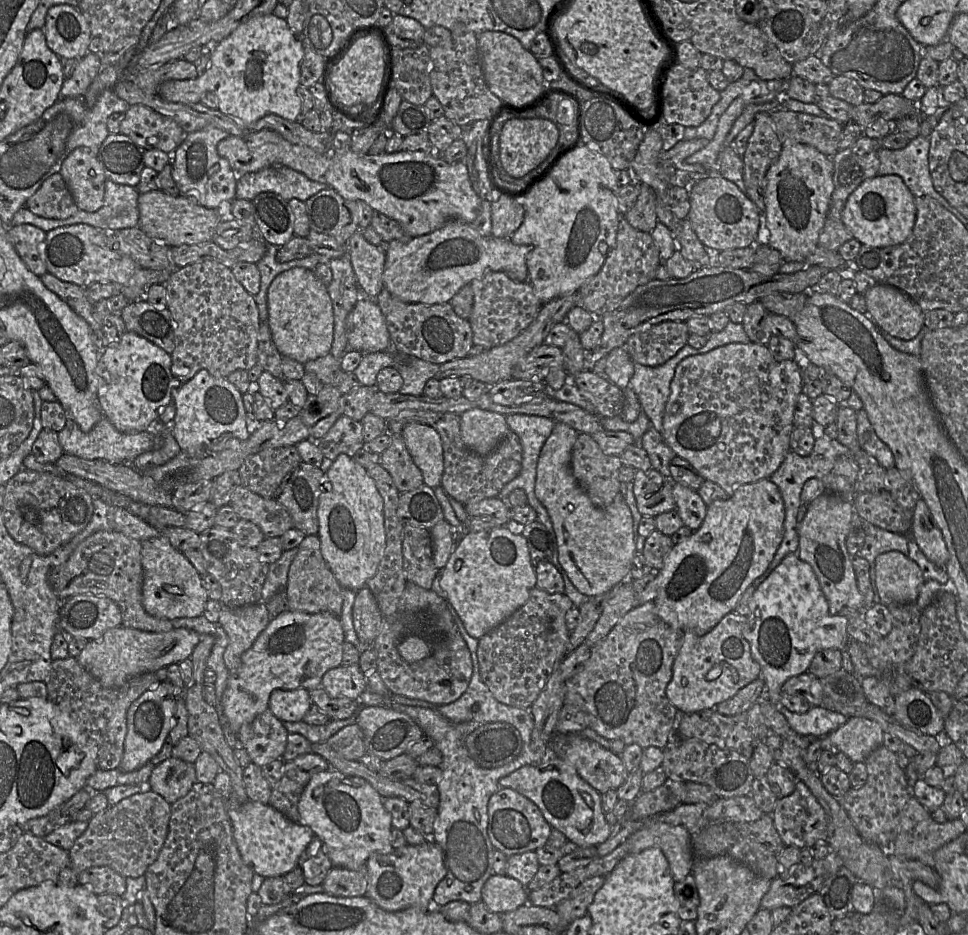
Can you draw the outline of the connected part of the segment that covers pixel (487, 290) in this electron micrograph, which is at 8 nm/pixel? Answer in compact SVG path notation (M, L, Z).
M504 272L489 273L482 278L472 280L470 285L474 294L474 303L468 322L473 331L473 345L482 346L487 351L518 336L531 324L543 306L529 282L513 281Z

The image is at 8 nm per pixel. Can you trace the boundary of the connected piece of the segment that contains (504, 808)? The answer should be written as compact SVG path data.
M500 788L490 797L488 836L492 846L507 857L543 847L548 842L551 830L537 805L522 794L509 788Z

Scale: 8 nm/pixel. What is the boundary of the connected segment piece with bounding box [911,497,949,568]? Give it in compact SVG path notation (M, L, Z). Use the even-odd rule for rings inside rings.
M922 497L917 501L914 509L911 536L931 562L945 568L949 560L947 545L932 512Z

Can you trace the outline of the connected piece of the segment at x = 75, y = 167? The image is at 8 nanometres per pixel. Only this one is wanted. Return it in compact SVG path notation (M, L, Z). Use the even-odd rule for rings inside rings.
M78 147L63 161L59 173L78 209L96 212L103 206L107 177L98 155L86 147Z

